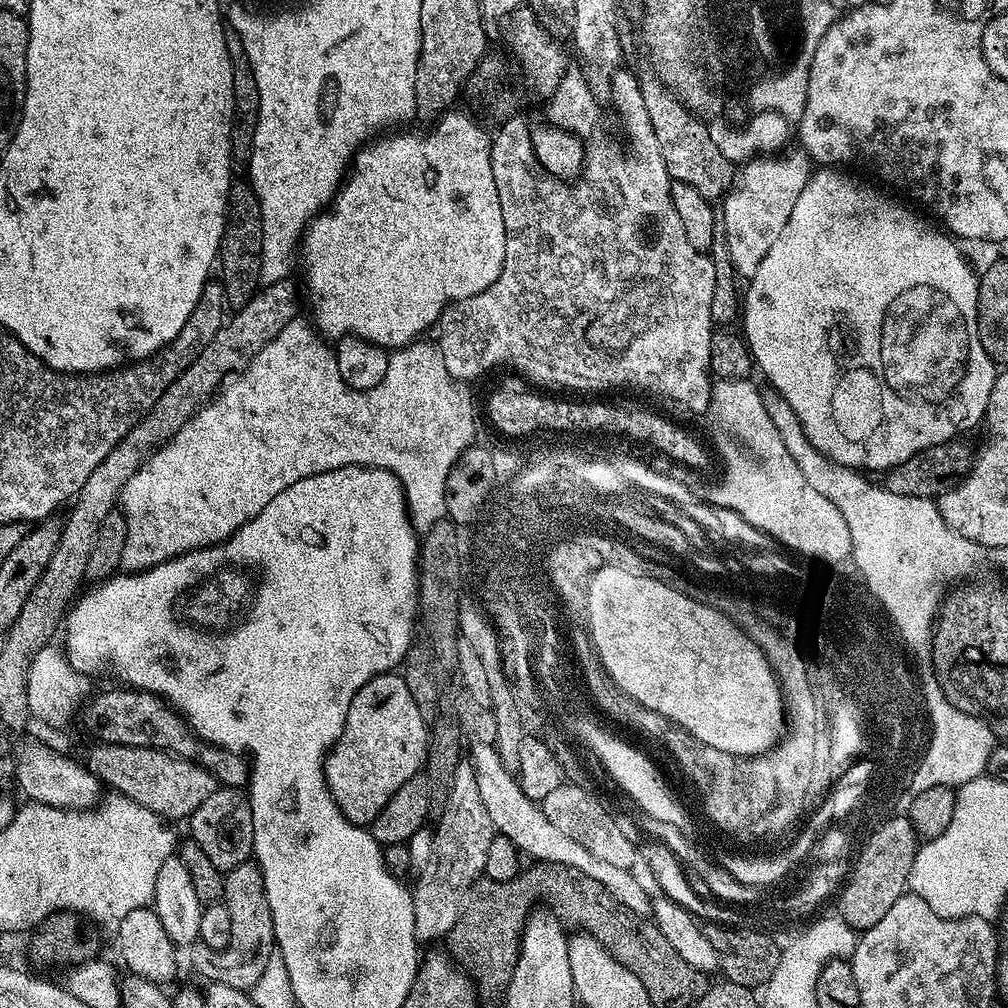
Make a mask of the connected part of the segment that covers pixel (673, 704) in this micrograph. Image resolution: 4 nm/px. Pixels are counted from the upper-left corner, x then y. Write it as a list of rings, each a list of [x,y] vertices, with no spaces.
[[[616,562],[605,563],[593,571],[590,580],[590,598],[586,598],[582,602],[582,608],[588,611],[586,629],[597,659],[605,668],[609,679],[616,685],[617,689],[623,695],[624,692],[628,695],[629,701],[641,704],[646,710],[662,714],[671,724],[684,728],[691,736],[698,738],[698,742],[706,742],[706,746],[714,746],[714,750],[726,750],[726,754],[756,756],[757,753],[765,752],[767,748],[780,743],[786,731],[786,709],[780,691],[780,681],[776,679],[776,675],[771,665],[768,664],[762,649],[746,638],[741,625],[735,619],[725,616],[718,609],[711,608],[711,606],[702,602],[676,597],[675,590],[663,588],[662,582],[655,581],[650,576],[641,575],[631,567],[618,570]]]

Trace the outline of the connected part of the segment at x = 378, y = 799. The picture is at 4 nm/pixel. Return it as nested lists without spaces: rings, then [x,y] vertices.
[[[383,672],[368,680],[354,694],[342,734],[324,757],[328,789],[345,818],[352,824],[371,825],[382,806],[394,798],[394,790],[425,767],[428,737],[403,675]]]

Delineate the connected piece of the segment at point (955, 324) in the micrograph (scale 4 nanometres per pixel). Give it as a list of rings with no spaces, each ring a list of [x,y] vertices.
[[[820,166],[811,173],[782,234],[775,239],[774,246],[767,251],[758,270],[747,281],[748,293],[745,291],[742,296],[742,335],[748,341],[758,372],[772,383],[769,385],[786,398],[786,402],[790,402],[790,410],[794,410],[798,422],[802,422],[806,438],[810,438],[816,449],[847,468],[863,470],[868,474],[884,474],[898,466],[898,462],[906,462],[906,458],[914,458],[914,454],[930,446],[957,439],[964,434],[960,432],[970,431],[979,420],[981,423],[988,415],[988,403],[998,368],[990,354],[986,354],[982,338],[978,338],[976,307],[980,281],[977,269],[972,269],[967,258],[960,253],[961,245],[947,231],[931,228],[918,213],[895,204],[880,192],[871,192],[866,185],[840,172],[843,171],[832,166]]]

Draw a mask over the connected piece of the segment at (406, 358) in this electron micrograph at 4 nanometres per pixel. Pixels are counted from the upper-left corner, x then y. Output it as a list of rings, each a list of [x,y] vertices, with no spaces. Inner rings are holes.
[[[284,336],[284,344],[276,344],[274,350],[270,346],[262,346],[250,362],[250,366],[245,372],[241,372],[239,377],[233,379],[213,399],[204,405],[199,412],[168,439],[167,444],[157,448],[149,456],[141,468],[126,482],[126,486],[120,491],[119,507],[126,518],[126,546],[122,546],[122,558],[120,568],[128,572],[145,572],[147,568],[158,566],[175,556],[186,554],[192,548],[208,548],[212,544],[220,544],[224,540],[229,540],[246,522],[250,522],[270,502],[270,498],[275,498],[286,490],[296,480],[310,478],[310,474],[322,474],[331,468],[345,468],[351,464],[362,464],[365,468],[384,468],[392,472],[400,480],[401,486],[444,486],[444,472],[449,472],[448,464],[453,464],[458,460],[461,453],[460,448],[468,443],[468,436],[472,436],[472,424],[474,410],[472,409],[472,397],[467,391],[463,392],[461,385],[446,370],[446,362],[442,358],[439,347],[435,343],[420,344],[424,342],[413,342],[405,348],[397,348],[388,357],[388,371],[379,386],[370,388],[365,392],[359,392],[353,388],[348,388],[342,378],[342,374],[336,371],[336,364],[318,364],[312,356],[296,356],[294,352],[288,354],[288,338]]]

